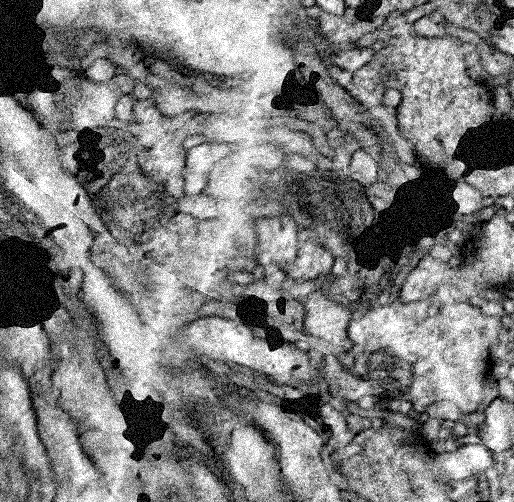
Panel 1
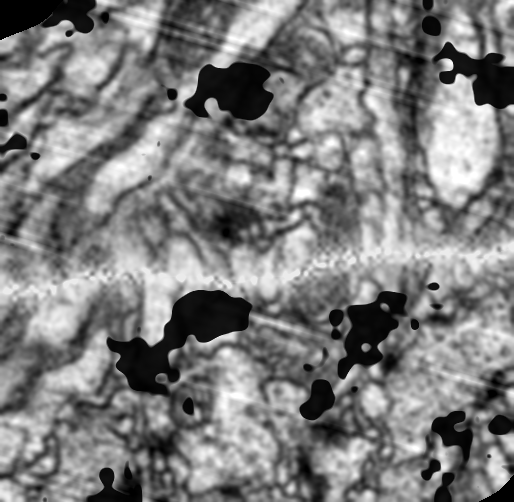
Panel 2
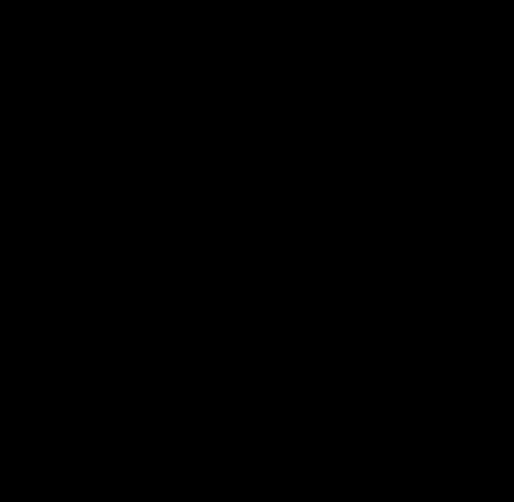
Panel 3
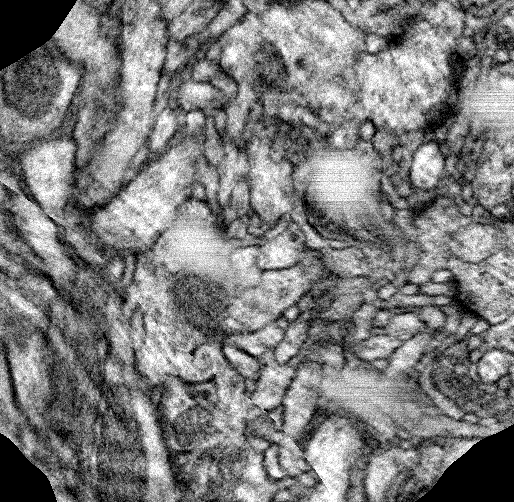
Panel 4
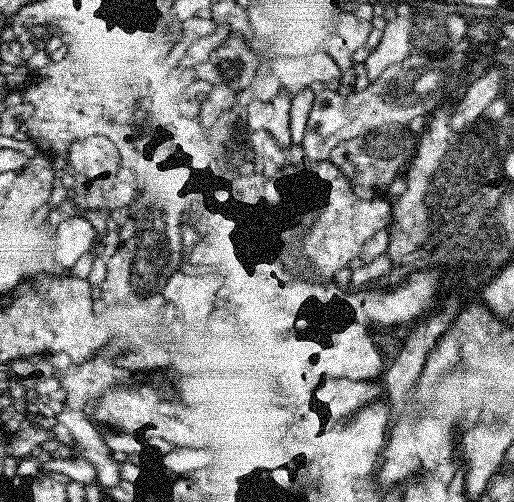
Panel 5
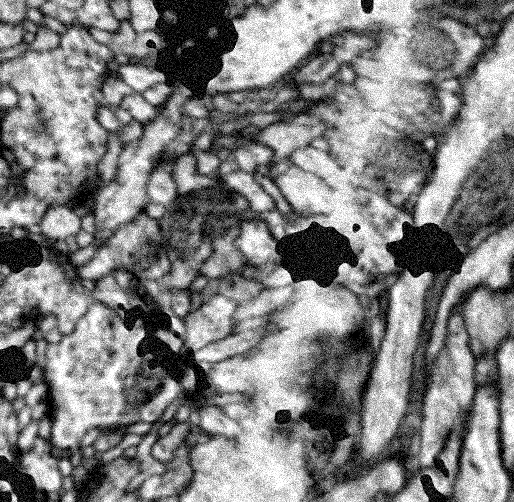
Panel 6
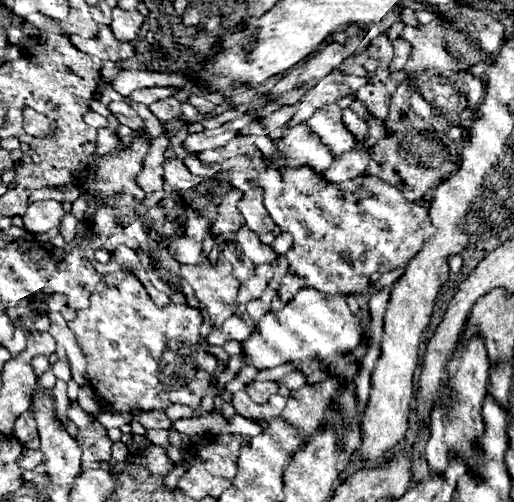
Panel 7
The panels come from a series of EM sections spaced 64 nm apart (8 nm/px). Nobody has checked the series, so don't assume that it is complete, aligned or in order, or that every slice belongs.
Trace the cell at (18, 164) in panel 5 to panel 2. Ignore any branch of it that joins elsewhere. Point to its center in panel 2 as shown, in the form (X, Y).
(497, 470)

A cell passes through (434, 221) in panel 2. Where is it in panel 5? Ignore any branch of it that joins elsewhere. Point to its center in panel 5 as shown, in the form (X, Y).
(178, 79)

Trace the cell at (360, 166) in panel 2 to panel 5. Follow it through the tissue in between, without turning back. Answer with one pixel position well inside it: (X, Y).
(295, 76)

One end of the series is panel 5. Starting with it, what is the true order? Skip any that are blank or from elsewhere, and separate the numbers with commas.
5, 4, 7, 6, 1, 2

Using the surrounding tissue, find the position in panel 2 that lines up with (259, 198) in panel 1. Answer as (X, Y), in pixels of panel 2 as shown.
(327, 212)

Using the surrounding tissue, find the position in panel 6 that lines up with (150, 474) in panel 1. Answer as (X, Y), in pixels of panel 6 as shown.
(396, 461)

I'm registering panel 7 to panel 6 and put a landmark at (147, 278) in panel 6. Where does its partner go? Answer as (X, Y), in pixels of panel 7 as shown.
(164, 243)

